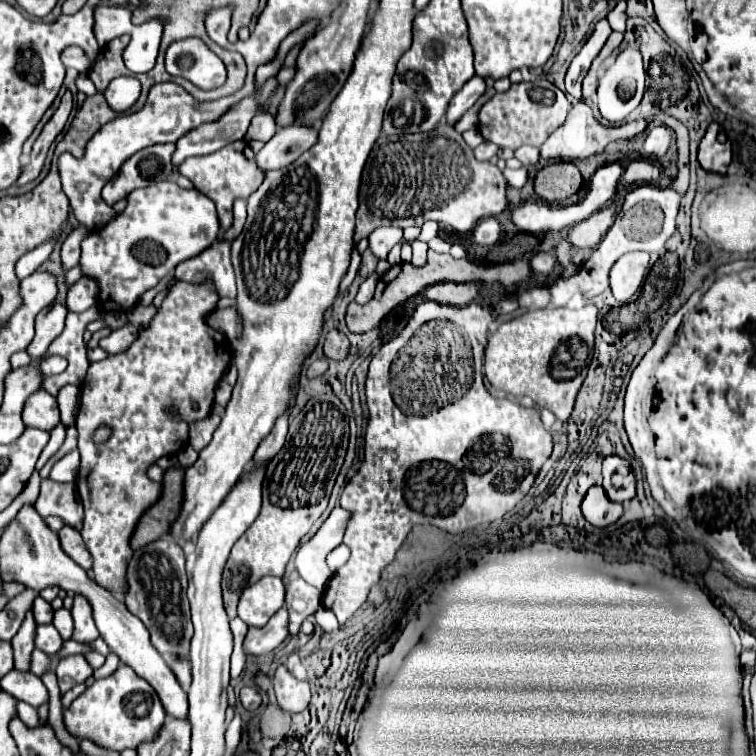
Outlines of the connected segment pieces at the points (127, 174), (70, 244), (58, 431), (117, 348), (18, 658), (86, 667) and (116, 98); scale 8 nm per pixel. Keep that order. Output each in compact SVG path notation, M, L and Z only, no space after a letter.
M154 144L128 158L120 172L102 190L106 204L116 204L136 188L146 188L154 182L172 176L174 144Z
M86 228L73 230L62 244L62 266L64 270L70 270L78 264L80 258L80 242L89 233Z
M60 422L60 424L50 432L50 442L48 442L46 448L42 450L42 454L40 454L40 458L38 458L36 470L40 470L52 454L56 454L56 450L58 450L58 448L62 446L62 442L64 442L64 436L66 436L66 426Z
M126 324L124 328L112 330L106 338L102 338L100 348L104 348L108 354L118 354L118 352L124 352L134 342L134 338L138 338L138 328L132 324Z
M28 612L18 634L12 638L14 668L20 672L30 672L30 656L34 650L34 632L36 632L36 622L34 622L32 612Z
M76 654L76 656L68 656L68 658L62 658L56 666L56 676L58 676L58 686L60 686L60 692L68 692L72 686L76 684L82 684L94 670L92 666L86 662L86 658L82 654Z
M122 76L110 82L106 88L106 100L112 110L124 112L128 110L140 96L140 82L136 76Z

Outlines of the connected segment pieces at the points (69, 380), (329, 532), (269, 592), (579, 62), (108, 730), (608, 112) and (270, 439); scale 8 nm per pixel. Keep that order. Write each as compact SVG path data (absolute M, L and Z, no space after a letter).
M98 304L84 312L68 314L64 334L60 334L58 340L54 340L46 352L46 356L58 354L68 360L68 366L62 374L44 378L42 387L52 396L56 397L61 387L66 384L80 385L84 382L90 362L86 358L86 344L82 336L84 336L86 324L92 320L100 320L102 316L104 316L104 310Z
M336 506L330 512L328 520L320 526L320 530L300 546L296 554L296 568L300 576L308 580L308 584L324 588L324 584L328 584L328 580L332 578L332 572L326 566L326 556L342 542L346 522L348 522L348 512Z
M264 576L244 590L238 602L238 616L248 626L262 628L284 604L284 584L276 576Z
M606 18L600 20L600 22L596 24L594 32L590 34L590 38L586 40L586 44L582 46L582 50L572 58L570 68L568 68L568 72L566 72L566 92L572 94L574 98L578 98L578 100L582 98L582 92L580 92L580 88L582 88L582 78L586 76L592 60L594 60L594 58L598 56L598 52L602 50L602 46L604 46L604 42L608 40L610 32L612 32L612 28L610 28L610 24L606 22Z
M118 666L114 674L98 678L88 686L68 708L62 708L66 730L80 740L92 740L104 750L122 752L126 748L140 746L158 736L158 730L164 726L166 712L160 704L154 688L138 678L130 666Z
M624 48L598 86L600 114L610 122L624 120L642 100L646 70L638 48Z
M294 400L290 402L288 410L282 414L282 418L278 418L274 430L270 430L270 434L264 438L264 442L258 446L256 454L254 454L254 462L268 462L270 458L274 458L278 454L278 450L282 448L284 444L284 438L286 438L286 432L288 432L288 416L292 412L292 406L294 406Z

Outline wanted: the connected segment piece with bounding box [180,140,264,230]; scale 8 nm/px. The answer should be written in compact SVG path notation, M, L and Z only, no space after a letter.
M244 140L230 142L230 146L224 146L222 150L214 152L210 156L186 158L186 162L180 164L180 174L190 178L194 188L198 188L202 194L206 194L216 204L222 230L226 230L226 226L232 224L232 204L234 204L234 200L236 198L248 198L264 180L262 172L258 170L258 166L254 162L252 148Z

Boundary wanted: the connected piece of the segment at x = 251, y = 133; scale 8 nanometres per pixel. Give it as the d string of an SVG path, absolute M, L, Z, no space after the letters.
M264 104L258 114L252 118L252 124L248 128L248 138L250 140L262 140L266 142L272 134L276 134L276 126L272 122L272 114L268 112L268 104Z

